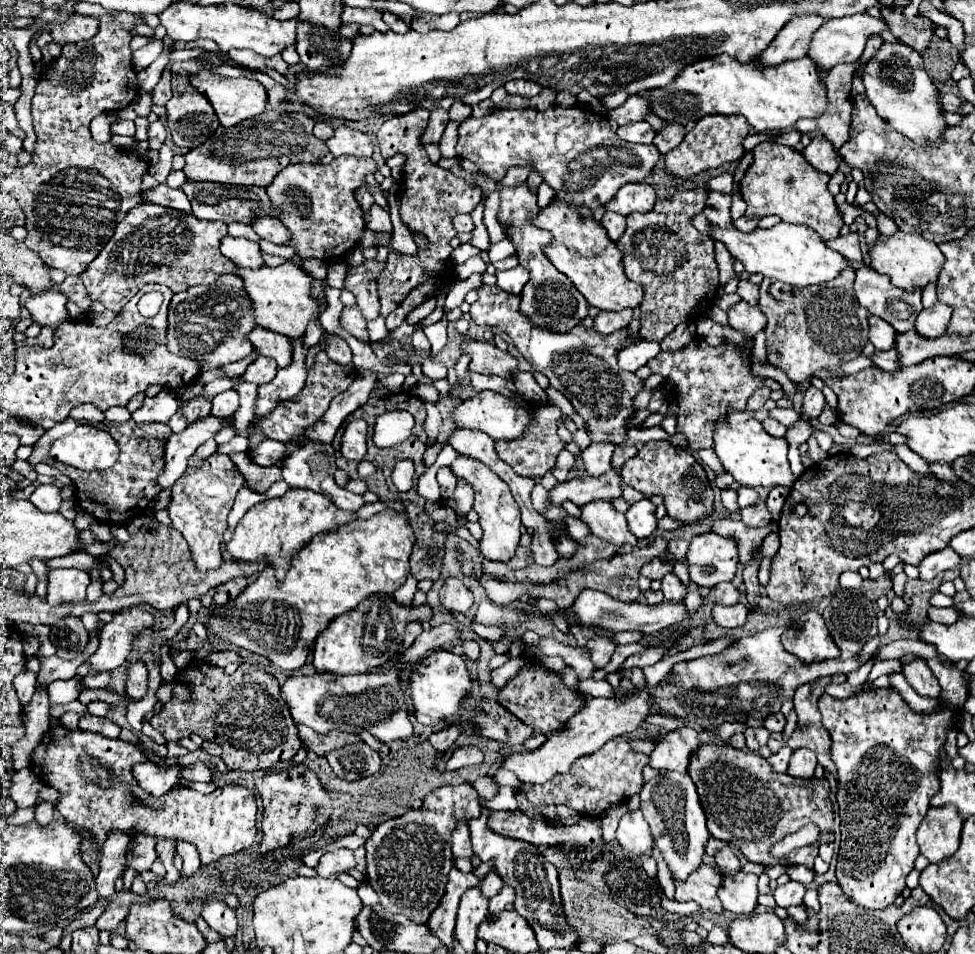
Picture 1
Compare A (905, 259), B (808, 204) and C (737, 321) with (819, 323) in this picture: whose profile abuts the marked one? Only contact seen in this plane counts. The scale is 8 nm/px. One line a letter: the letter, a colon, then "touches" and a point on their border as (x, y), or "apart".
A: apart
B: apart
C: touches (764, 314)

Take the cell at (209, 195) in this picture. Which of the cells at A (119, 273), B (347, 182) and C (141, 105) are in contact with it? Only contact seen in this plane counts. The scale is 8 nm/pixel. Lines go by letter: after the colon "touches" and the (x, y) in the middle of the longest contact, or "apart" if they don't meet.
A: touches (208, 219)
B: touches (271, 202)
C: apart

